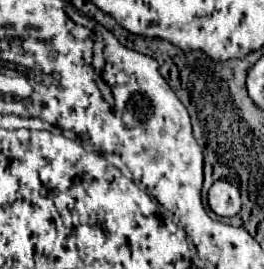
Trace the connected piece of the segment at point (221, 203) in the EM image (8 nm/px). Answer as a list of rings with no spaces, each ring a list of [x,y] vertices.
[[[215,181],[209,189],[207,203],[211,211],[219,217],[233,217],[241,209],[241,199],[239,199],[239,189],[233,187],[227,181]]]

